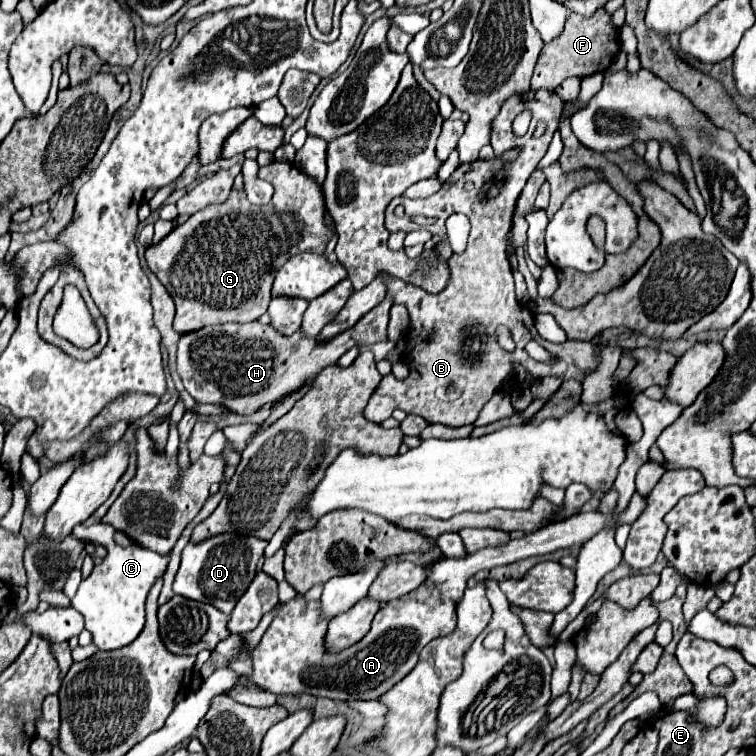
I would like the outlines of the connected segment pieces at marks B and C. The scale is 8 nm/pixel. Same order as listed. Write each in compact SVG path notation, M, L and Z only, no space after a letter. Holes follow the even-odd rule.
M529 90L519 96L511 96L503 102L501 112L495 116L493 128L491 128L490 143L493 143L495 156L491 160L477 160L473 164L463 164L451 174L451 182L443 184L441 190L425 200L409 200L409 198L393 198L385 212L385 228L387 230L403 230L411 232L419 226L411 222L413 214L421 216L435 216L437 222L433 226L427 226L433 234L439 234L443 238L441 248L435 248L451 268L451 280L449 286L441 294L427 294L423 288L415 288L411 284L405 284L399 278L389 280L389 294L395 298L395 304L405 304L411 316L411 326L407 332L407 340L411 344L405 362L409 364L409 378L399 382L393 378L393 374L385 376L371 396L365 418L381 424L391 416L393 410L405 410L407 414L417 414L427 420L427 424L443 424L443 426L465 426L473 424L485 406L485 402L499 390L499 386L513 374L511 362L521 362L535 378L543 376L559 376L563 380L577 378L583 380L599 362L599 352L591 342L577 342L567 340L565 344L551 344L545 342L533 326L533 314L529 308L517 302L515 290L513 290L513 274L509 268L509 262L505 258L505 242L507 232L511 228L511 214L513 206L527 182L527 178L537 168L539 160L545 156L549 142L559 126L561 112L565 108L565 100L561 100L551 90ZM529 108L533 112L533 120L529 126L529 132L521 138L517 138L511 132L513 118ZM539 120L547 122L547 132L541 138L533 138L533 130ZM519 148L519 156L513 162L503 162L501 156L507 150ZM471 180L475 186L471 192L463 188L463 184ZM403 204L405 214L397 218L393 214L395 206ZM461 212L471 220L471 234L467 240L467 250L463 254L457 254L447 244L445 234L445 220L453 214ZM497 326L509 326L513 340L515 340L515 352L505 352L495 342L495 328ZM529 340L539 342L547 352L555 356L553 364L537 362L525 352L525 344Z
M109 524L81 526L71 532L73 536L81 536L101 544L107 550L107 556L99 566L93 568L91 576L79 584L77 594L71 600L71 606L83 614L85 630L91 632L93 644L99 650L117 650L129 646L143 630L145 624L145 598L155 584L157 576L161 576L169 564L169 556L161 556L157 552L139 548L139 546L119 546L115 542L115 530Z

